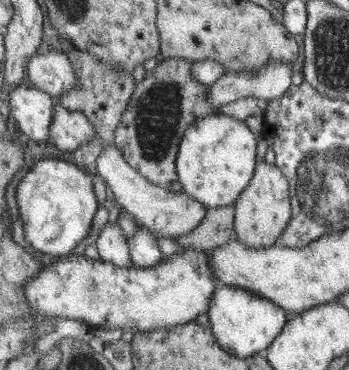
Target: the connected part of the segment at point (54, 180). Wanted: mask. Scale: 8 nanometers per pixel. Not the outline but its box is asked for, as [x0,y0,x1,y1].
[16,156,100,257]

